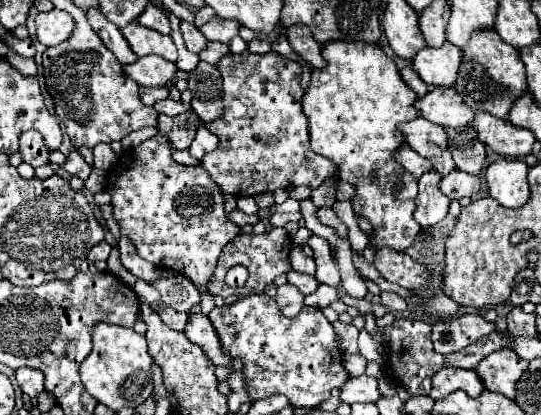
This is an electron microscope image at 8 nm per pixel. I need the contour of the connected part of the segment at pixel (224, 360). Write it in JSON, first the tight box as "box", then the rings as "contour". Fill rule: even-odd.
{"box":[185,314,231,366],"contour":[[[189,314],[189,322],[185,326],[185,336],[203,348],[203,352],[213,360],[215,366],[231,366],[231,356],[223,354],[217,332],[211,324],[211,320],[205,314]]]}

